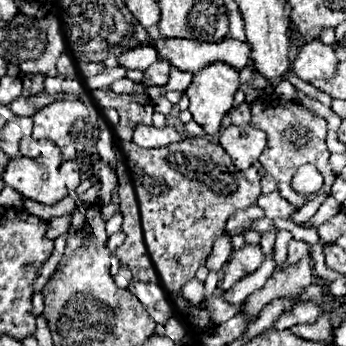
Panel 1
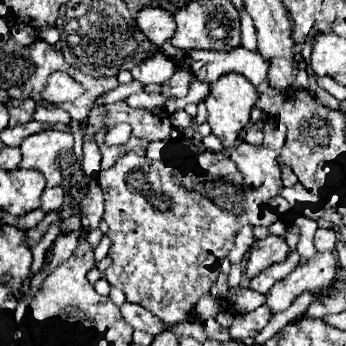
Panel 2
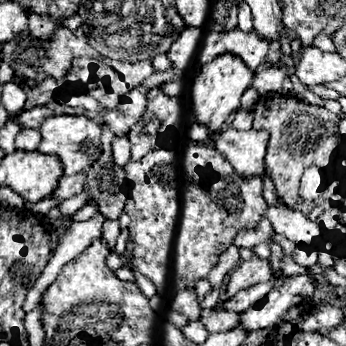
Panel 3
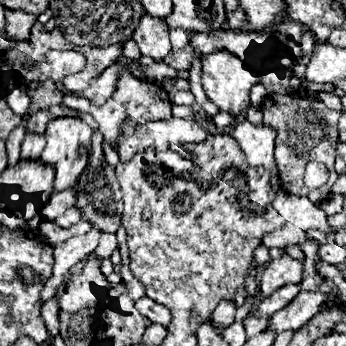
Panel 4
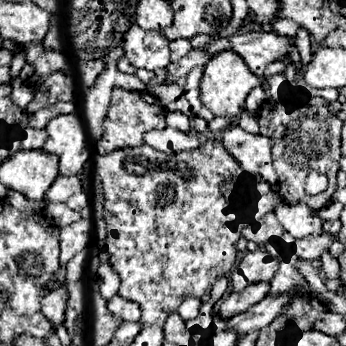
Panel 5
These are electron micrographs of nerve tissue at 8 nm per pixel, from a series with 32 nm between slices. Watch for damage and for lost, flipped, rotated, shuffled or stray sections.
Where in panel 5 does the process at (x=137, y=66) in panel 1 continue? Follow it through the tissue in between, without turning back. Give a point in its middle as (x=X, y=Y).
(x=147, y=49)

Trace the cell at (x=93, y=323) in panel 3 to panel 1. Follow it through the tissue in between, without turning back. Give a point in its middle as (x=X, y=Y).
(x=87, y=313)

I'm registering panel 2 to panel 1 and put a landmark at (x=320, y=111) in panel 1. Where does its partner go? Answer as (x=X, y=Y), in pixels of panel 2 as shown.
(x=334, y=106)

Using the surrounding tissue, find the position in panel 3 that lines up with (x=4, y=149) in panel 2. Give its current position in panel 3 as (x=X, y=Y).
(x=20, y=131)

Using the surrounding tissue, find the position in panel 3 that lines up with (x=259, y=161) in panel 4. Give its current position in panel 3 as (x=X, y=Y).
(x=250, y=172)

